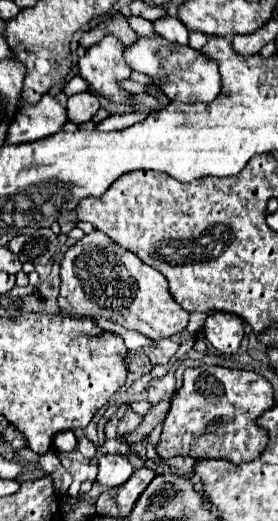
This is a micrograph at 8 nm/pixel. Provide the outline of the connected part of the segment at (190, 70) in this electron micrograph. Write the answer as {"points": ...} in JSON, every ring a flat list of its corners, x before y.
{"points":[[161,36,139,38,137,44,127,46,125,60,133,70,151,76,169,100,211,102,221,92,221,74,215,60,207,58,205,54,201,54,201,50,195,50,191,46,169,44,169,40]]}

